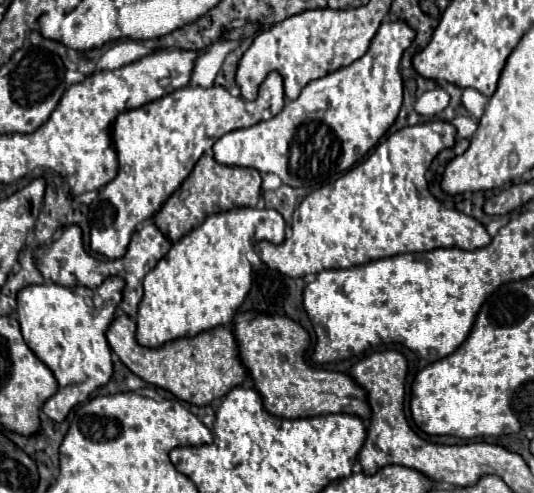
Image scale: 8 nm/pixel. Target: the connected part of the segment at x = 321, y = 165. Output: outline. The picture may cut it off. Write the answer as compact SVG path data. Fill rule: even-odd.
M384 22L378 28L368 52L362 58L358 58L350 66L344 66L336 72L326 74L324 78L306 84L300 96L296 100L290 100L278 116L266 122L258 122L250 128L232 130L222 138L218 138L212 148L214 158L226 166L256 168L262 174L272 172L292 188L314 190L332 184L342 174L346 174L362 156L366 156L368 150L374 148L378 140L394 124L402 106L404 92L400 61L404 50L412 44L414 36L416 36L414 30L406 22Z

